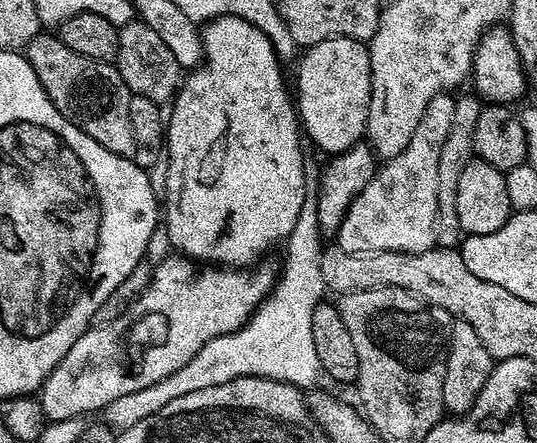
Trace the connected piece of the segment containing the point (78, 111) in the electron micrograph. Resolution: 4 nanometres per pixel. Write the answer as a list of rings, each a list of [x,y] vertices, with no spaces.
[[[39,33],[32,37],[24,54],[40,85],[44,85],[44,93],[48,93],[52,105],[60,109],[65,119],[88,133],[92,141],[104,145],[104,149],[117,155],[133,156],[132,121],[128,121],[128,101],[131,94],[114,63],[80,57],[80,53],[68,49],[68,45],[64,45],[64,41],[60,41],[54,33]]]

